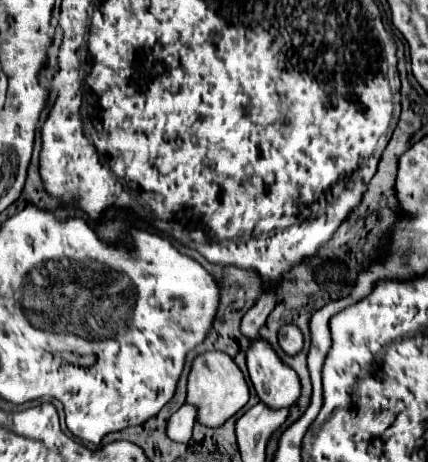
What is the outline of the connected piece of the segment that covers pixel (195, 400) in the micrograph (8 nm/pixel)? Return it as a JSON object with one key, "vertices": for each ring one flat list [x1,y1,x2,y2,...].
{"vertices":[[204,352,200,354,188,376,188,404,198,406,198,422,206,426,222,426,230,416,234,416,250,398,248,384,244,380,242,370,226,352]]}

